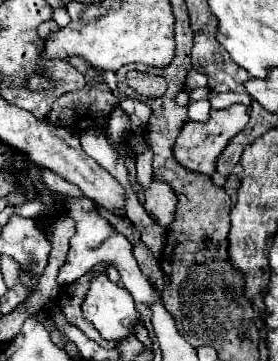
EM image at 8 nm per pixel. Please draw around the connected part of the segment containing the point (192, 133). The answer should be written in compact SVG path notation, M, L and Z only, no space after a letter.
M231 104L229 108L223 108L223 110L211 110L211 118L207 122L193 122L193 120L185 122L185 126L181 128L181 134L177 136L177 142L173 146L173 154L181 166L207 174L207 176L213 176L217 156L223 152L223 148L229 144L229 140L247 126L247 122L249 122L249 114L247 114L247 106L243 106L243 104Z

